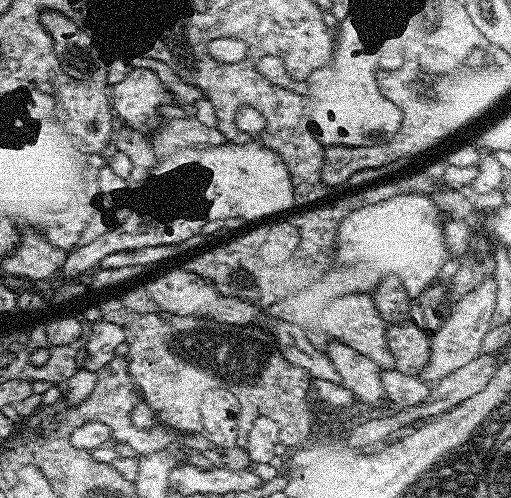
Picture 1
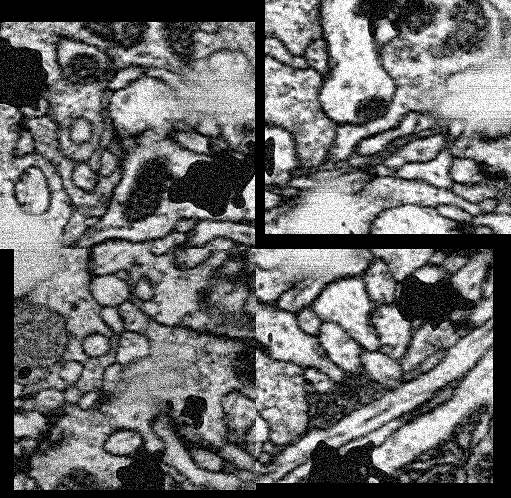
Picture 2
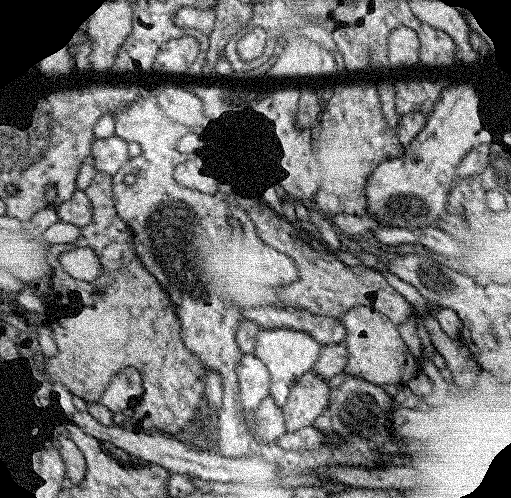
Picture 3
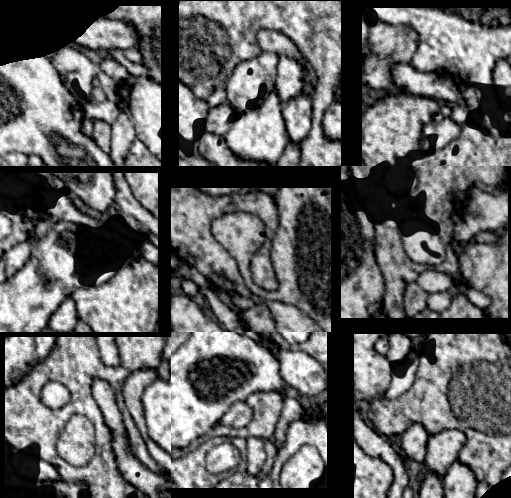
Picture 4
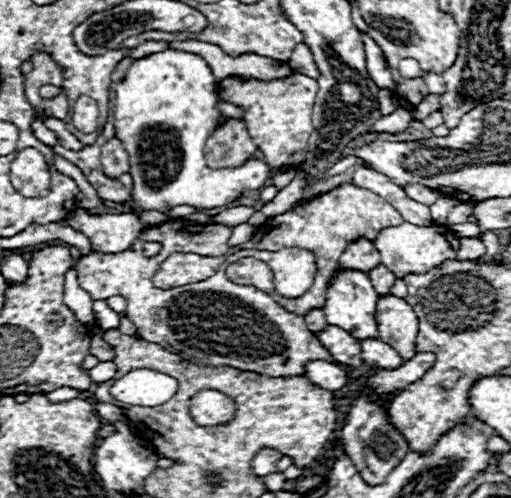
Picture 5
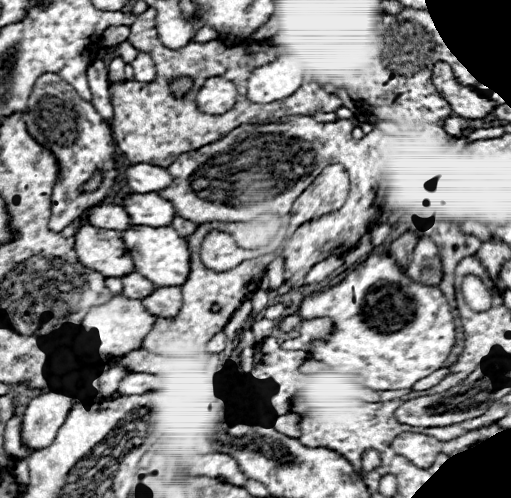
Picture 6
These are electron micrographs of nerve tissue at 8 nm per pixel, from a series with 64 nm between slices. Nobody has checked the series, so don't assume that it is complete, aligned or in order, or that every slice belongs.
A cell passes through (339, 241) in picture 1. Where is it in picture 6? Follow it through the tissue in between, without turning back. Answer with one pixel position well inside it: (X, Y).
(114, 327)

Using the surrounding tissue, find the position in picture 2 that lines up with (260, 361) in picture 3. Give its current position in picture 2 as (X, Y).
(327, 322)

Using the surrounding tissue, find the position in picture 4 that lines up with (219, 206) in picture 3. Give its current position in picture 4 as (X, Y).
(278, 292)

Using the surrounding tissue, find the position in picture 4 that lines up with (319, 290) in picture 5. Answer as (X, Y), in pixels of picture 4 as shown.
(241, 200)

